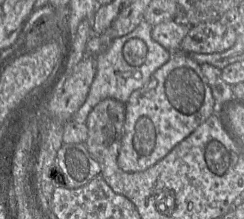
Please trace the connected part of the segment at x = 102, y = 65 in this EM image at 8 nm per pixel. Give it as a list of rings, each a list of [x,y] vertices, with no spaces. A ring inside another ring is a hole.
[[[142,20],[132,32],[112,40],[108,48],[96,55],[96,74],[91,84],[88,96],[83,105],[73,115],[72,120],[78,123],[86,123],[91,110],[99,102],[107,98],[112,98],[125,104],[132,92],[142,88],[149,81],[153,73],[169,60],[171,56],[170,53],[152,39],[152,28],[153,26]],[[131,39],[139,39],[147,46],[146,60],[140,67],[129,65],[123,57],[123,46]]]

